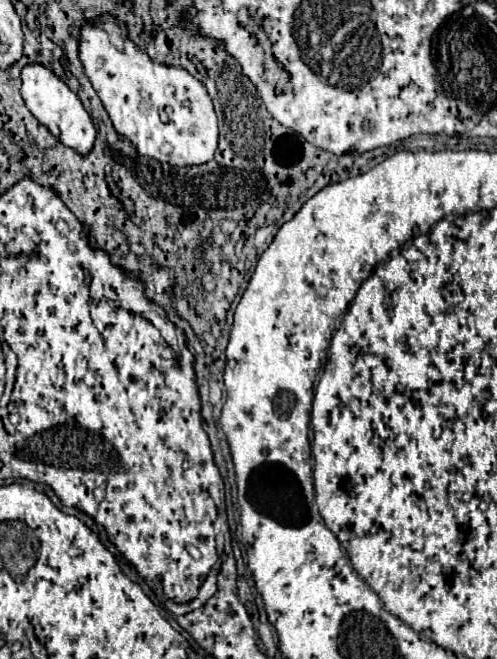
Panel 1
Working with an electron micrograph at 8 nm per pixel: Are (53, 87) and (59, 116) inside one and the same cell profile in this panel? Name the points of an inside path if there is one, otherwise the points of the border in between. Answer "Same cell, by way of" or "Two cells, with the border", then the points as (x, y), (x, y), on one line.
Same cell, by way of (46, 105)

